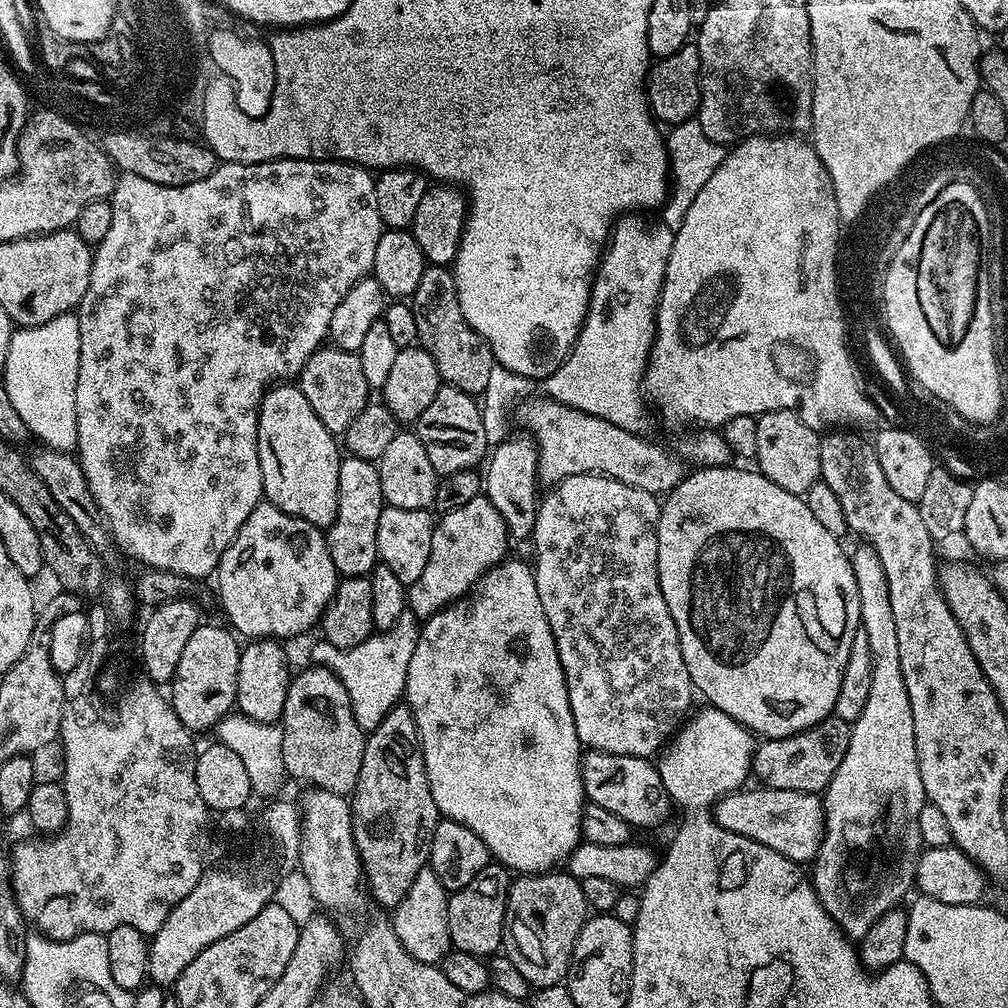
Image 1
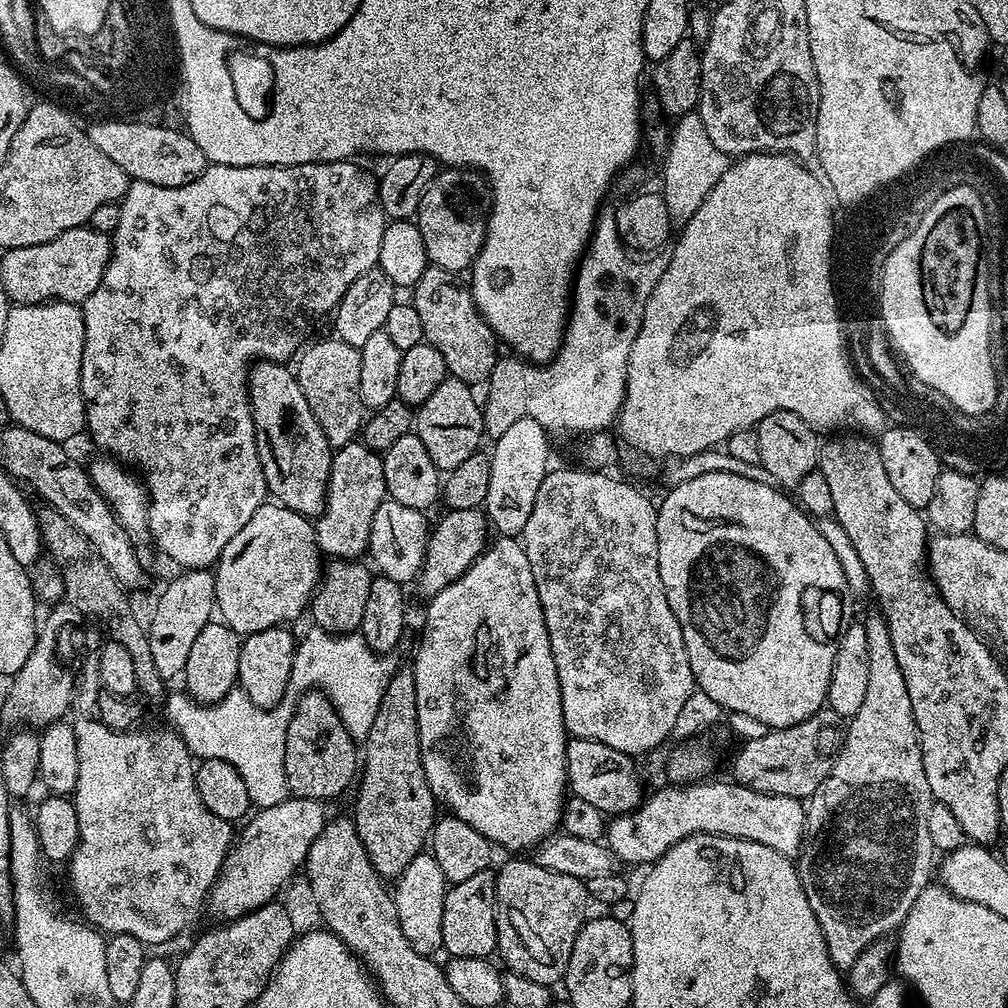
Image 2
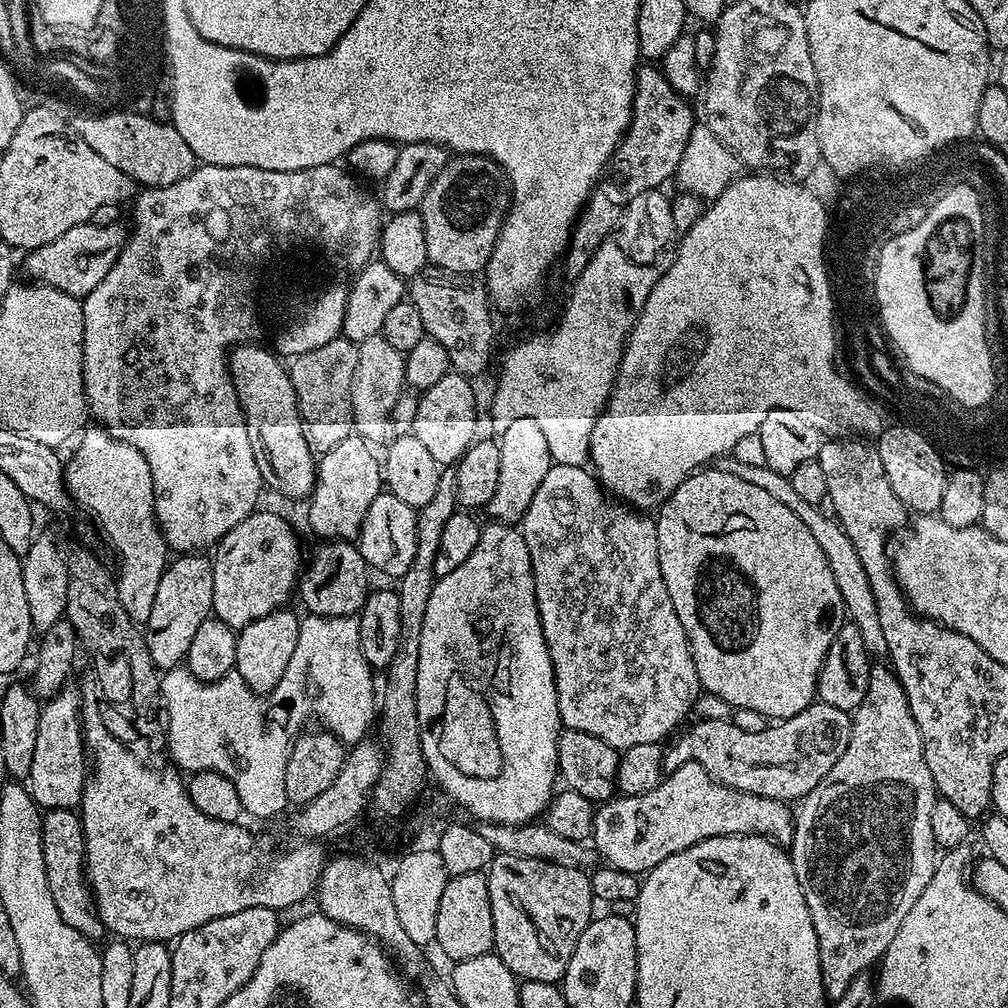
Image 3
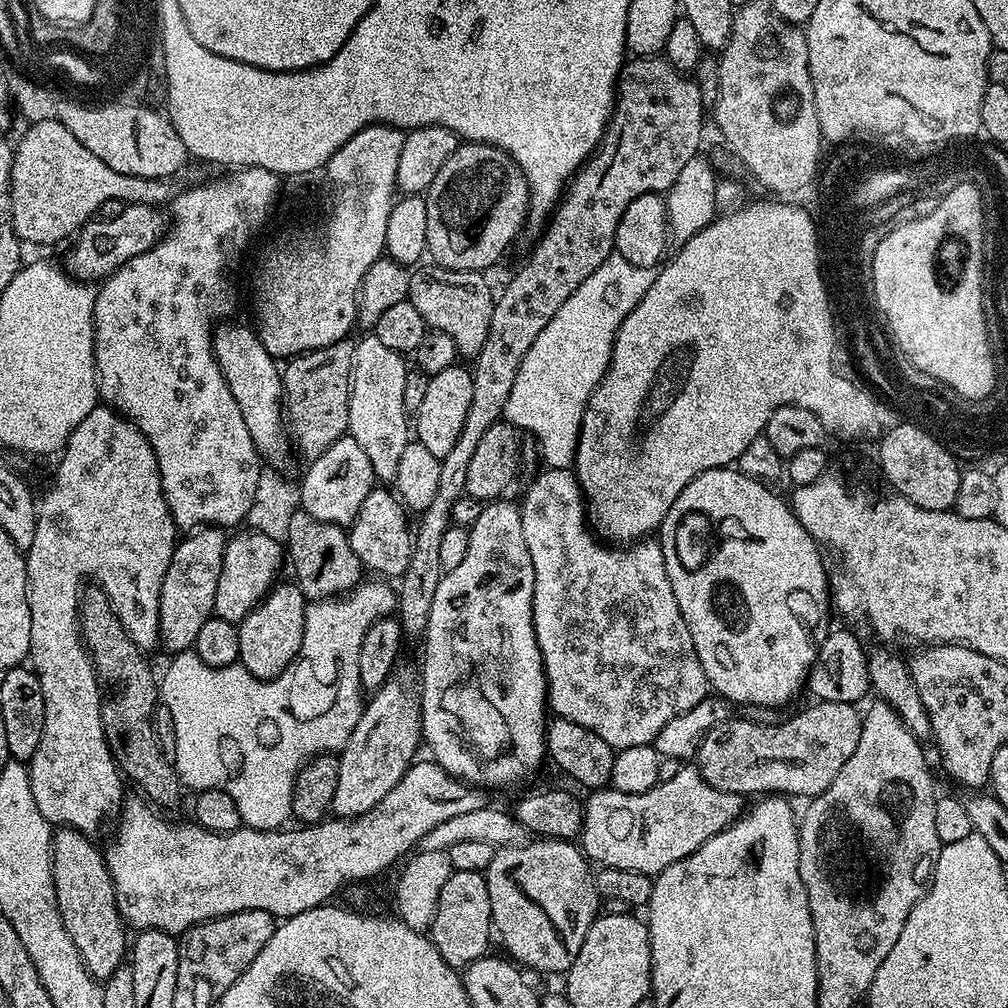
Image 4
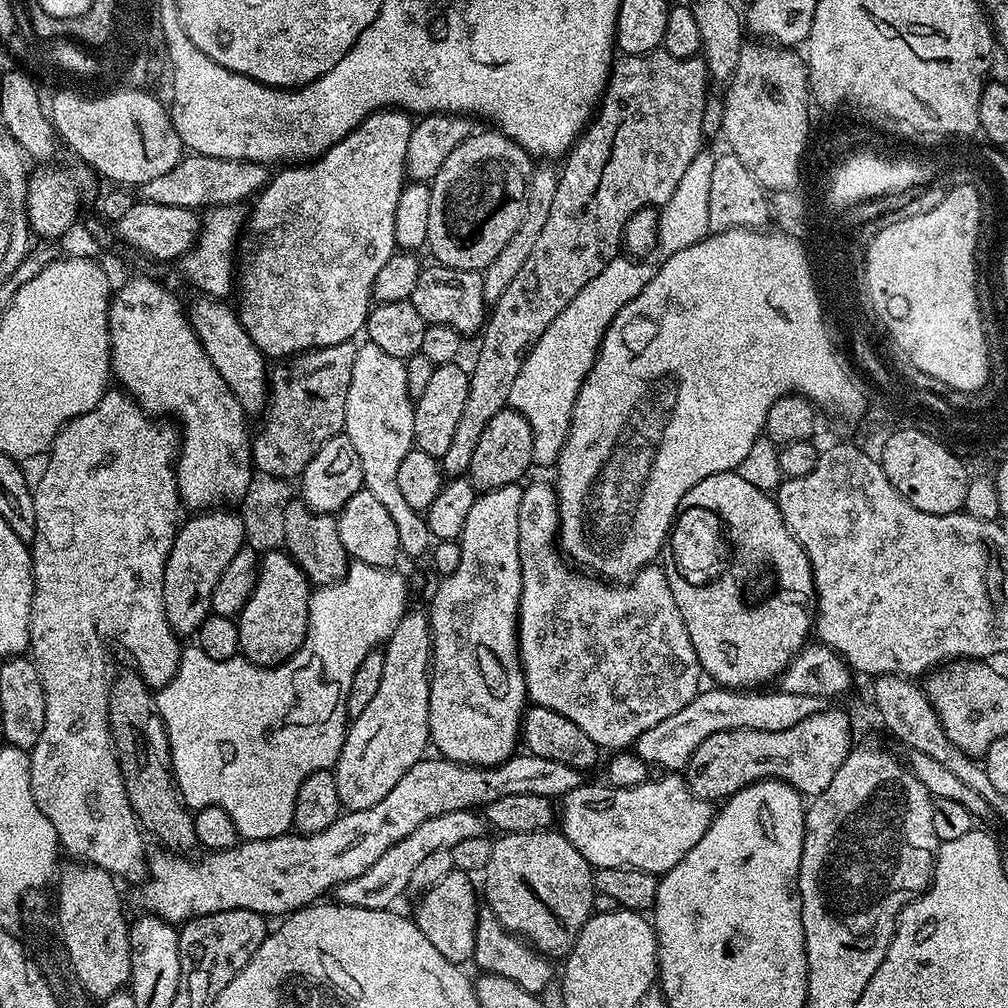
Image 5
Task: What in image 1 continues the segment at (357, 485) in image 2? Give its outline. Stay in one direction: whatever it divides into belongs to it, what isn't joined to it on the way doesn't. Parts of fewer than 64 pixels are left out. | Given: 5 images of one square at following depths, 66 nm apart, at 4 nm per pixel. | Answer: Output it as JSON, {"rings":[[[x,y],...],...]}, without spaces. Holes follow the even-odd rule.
{"rings":[[[345,455],[338,470],[338,514],[326,530],[330,562],[341,577],[368,576],[378,563],[378,518],[385,506],[379,467],[366,458]]]}

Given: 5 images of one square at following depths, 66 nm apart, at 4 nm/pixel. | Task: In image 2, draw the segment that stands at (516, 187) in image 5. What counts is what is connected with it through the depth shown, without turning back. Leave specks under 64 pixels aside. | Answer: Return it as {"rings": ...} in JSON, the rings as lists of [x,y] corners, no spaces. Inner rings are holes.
{"rings":[[[451,166],[437,171],[430,186],[426,186],[426,194],[422,194],[414,217],[418,230],[422,230],[422,242],[426,242],[429,265],[467,273],[484,245],[489,211],[490,185],[479,171]]]}

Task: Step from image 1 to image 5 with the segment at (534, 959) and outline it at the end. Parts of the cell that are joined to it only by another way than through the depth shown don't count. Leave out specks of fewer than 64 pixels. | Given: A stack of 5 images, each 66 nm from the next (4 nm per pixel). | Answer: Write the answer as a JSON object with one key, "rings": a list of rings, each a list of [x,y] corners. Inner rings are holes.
{"rings":[[[551,828],[542,831],[505,833],[504,835],[497,837],[492,843],[490,861],[487,863],[487,866],[482,873],[482,879],[484,879],[484,888],[482,884],[482,894],[483,897],[484,894],[486,896],[485,903],[487,904],[487,907],[489,907],[493,914],[498,917],[505,929],[515,933],[521,938],[525,938],[533,947],[539,949],[544,955],[550,958],[557,958],[556,956],[562,958],[571,952],[573,946],[576,944],[577,936],[580,933],[582,926],[585,925],[586,921],[593,913],[593,898],[596,893],[595,884],[593,882],[593,871],[594,869],[592,865],[586,862],[582,854],[578,853],[578,850],[575,850],[573,844],[565,838],[561,831]]]}

